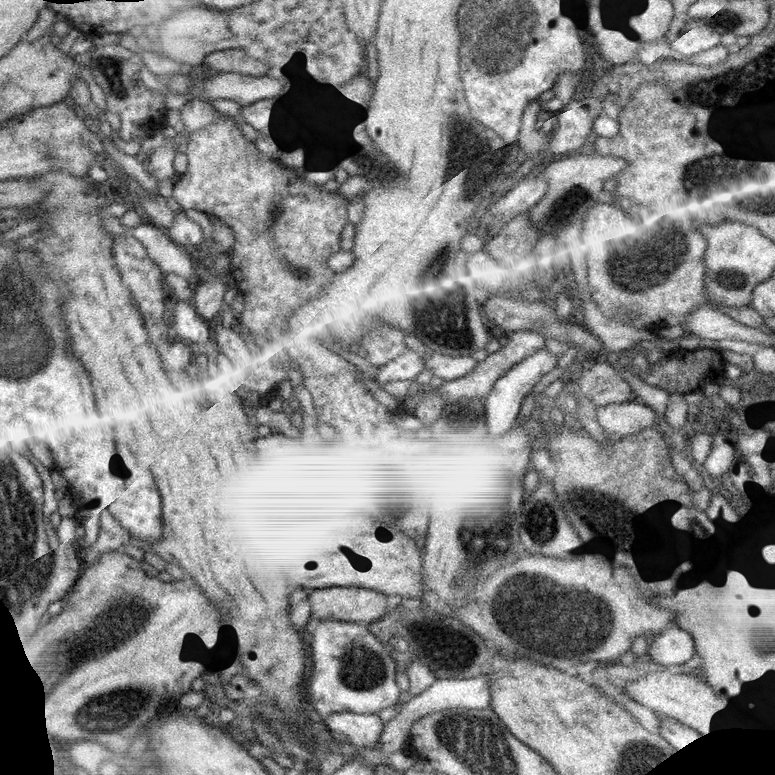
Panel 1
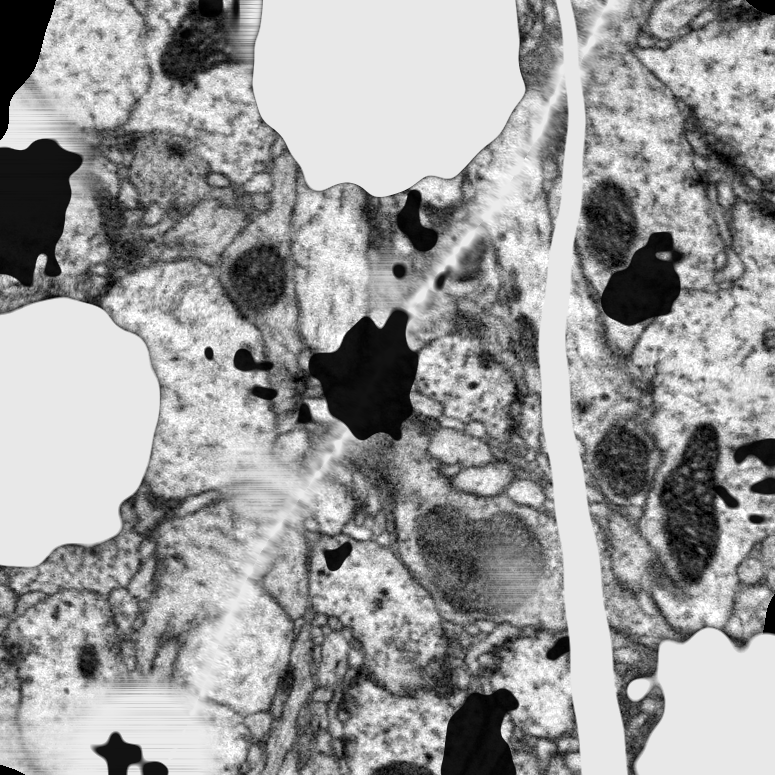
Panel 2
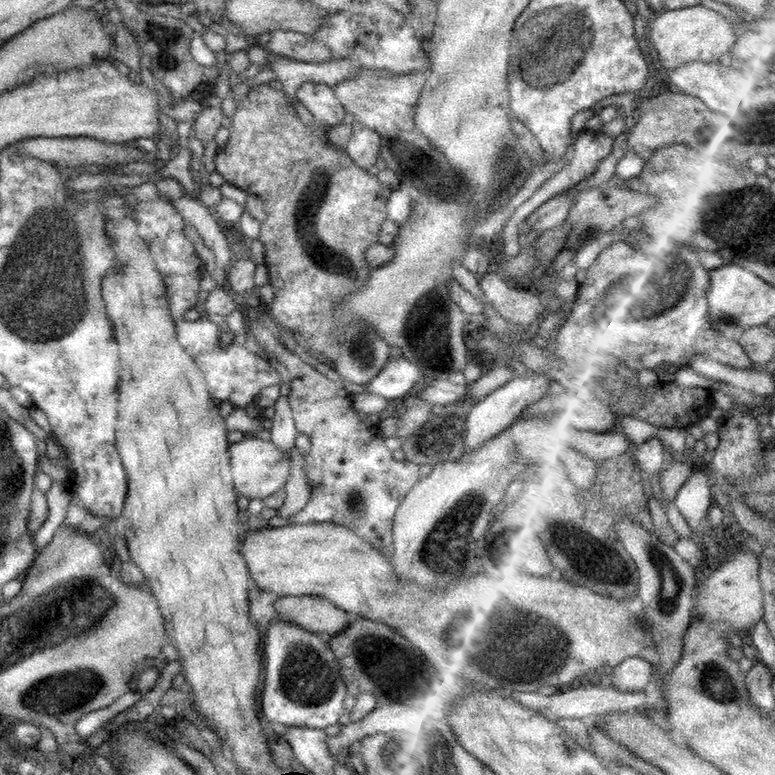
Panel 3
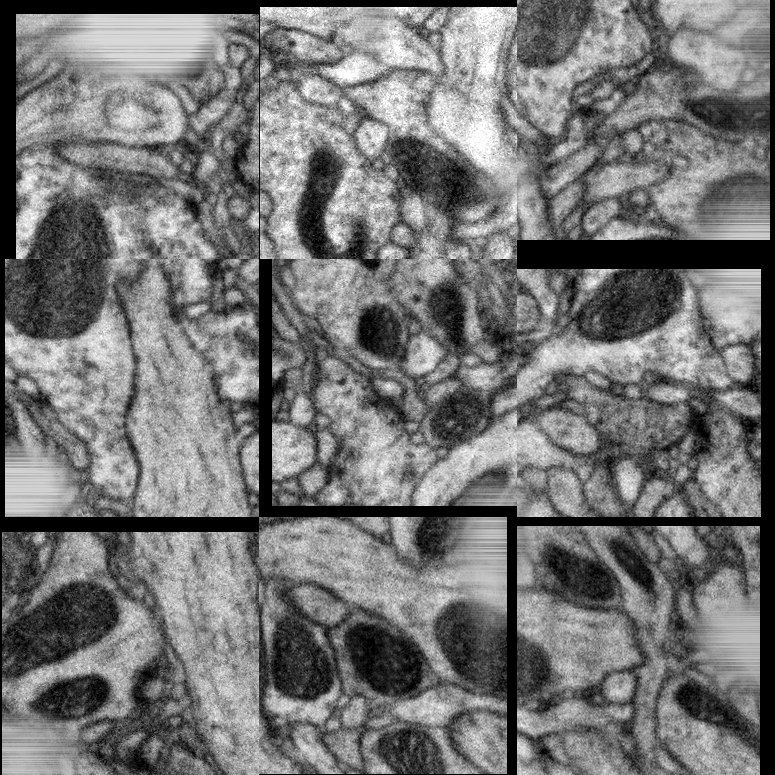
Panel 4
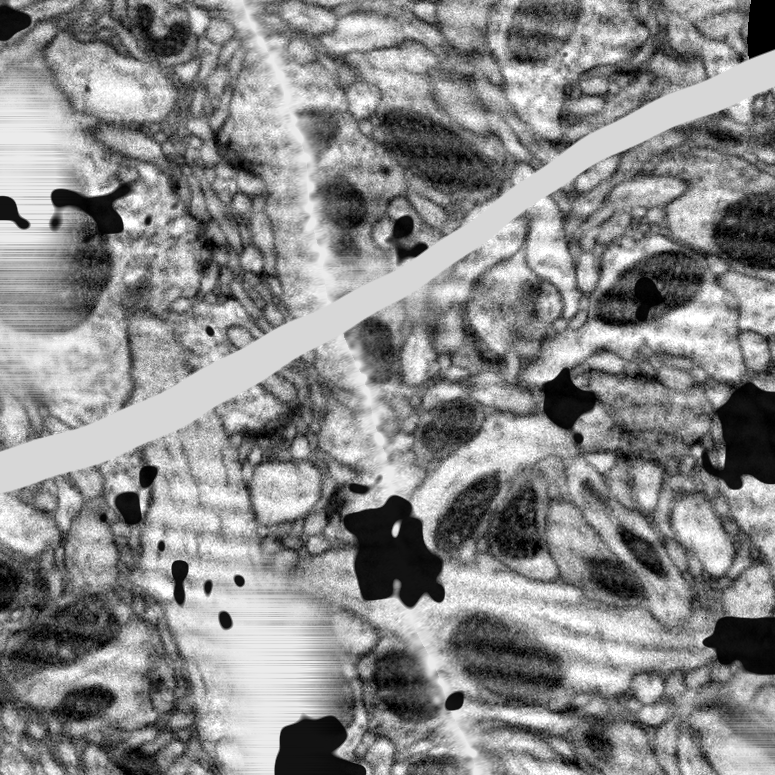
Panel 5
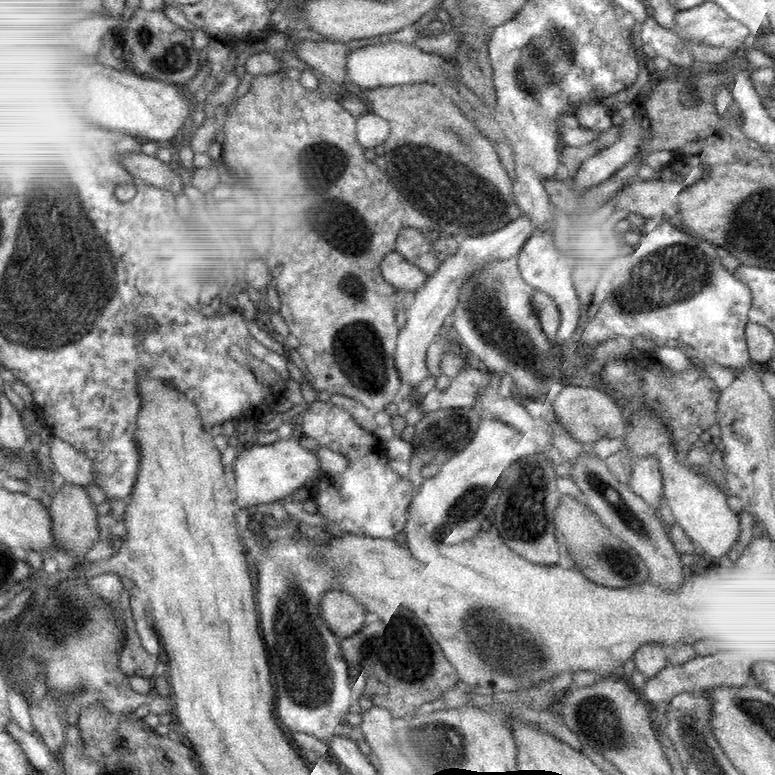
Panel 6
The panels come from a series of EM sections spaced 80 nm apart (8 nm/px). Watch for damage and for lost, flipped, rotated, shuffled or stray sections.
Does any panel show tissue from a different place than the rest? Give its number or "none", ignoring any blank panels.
2

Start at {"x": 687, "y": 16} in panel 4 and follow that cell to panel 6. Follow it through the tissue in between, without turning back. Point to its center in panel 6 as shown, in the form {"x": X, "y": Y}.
{"x": 706, "y": 24}

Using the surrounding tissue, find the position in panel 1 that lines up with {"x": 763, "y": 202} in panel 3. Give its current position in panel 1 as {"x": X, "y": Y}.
{"x": 744, "y": 165}

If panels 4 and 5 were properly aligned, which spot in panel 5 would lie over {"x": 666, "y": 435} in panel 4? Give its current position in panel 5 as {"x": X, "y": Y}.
{"x": 684, "y": 427}

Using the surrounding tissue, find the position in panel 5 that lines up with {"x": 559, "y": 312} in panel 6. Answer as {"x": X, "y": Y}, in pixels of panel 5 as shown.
{"x": 566, "y": 299}

